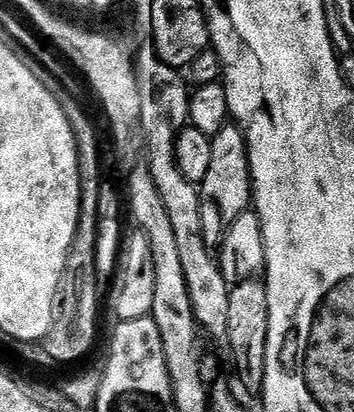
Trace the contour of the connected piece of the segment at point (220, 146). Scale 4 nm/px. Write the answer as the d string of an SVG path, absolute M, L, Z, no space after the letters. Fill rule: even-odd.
M235 123L225 124L221 132L212 137L210 170L206 170L206 178L198 187L205 237L223 237L226 225L234 223L240 215L249 211L254 200L254 193L252 172L248 169L248 146L245 133Z

